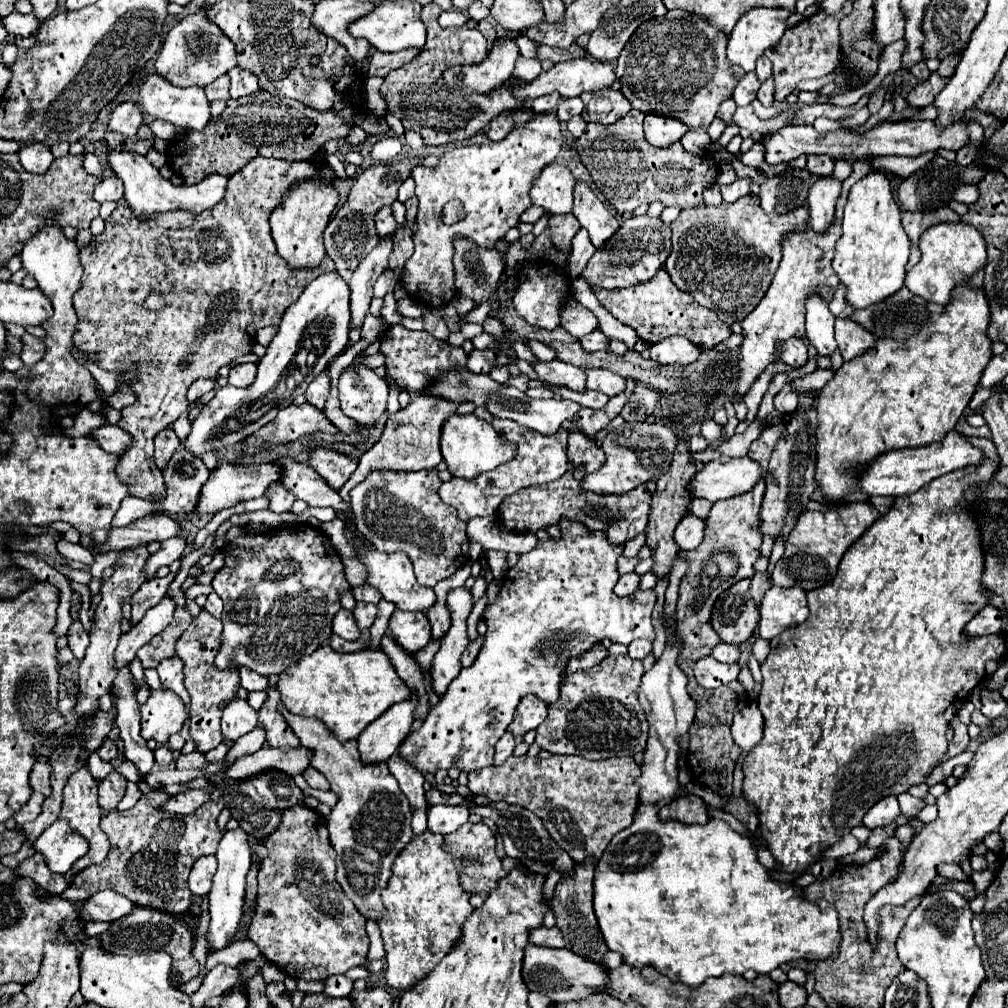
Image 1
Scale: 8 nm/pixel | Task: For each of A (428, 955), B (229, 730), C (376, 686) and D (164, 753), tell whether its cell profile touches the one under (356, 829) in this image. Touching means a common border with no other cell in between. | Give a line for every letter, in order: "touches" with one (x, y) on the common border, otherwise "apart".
A: touches (391, 878)
B: apart
C: touches (318, 719)
D: apart

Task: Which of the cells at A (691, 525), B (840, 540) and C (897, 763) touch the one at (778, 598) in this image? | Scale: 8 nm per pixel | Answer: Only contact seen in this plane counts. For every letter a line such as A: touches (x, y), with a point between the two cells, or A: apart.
A: apart
B: touches (790, 586)
C: touches (799, 623)

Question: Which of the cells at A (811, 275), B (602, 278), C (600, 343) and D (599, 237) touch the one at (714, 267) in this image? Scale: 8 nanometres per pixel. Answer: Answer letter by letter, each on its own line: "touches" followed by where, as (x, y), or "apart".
A: touches (770, 282)
B: touches (670, 246)
C: apart
D: apart

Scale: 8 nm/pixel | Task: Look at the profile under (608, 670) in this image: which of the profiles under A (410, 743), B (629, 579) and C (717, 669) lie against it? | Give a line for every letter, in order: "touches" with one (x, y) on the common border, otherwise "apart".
A: touches (558, 694)
B: apart
C: apart

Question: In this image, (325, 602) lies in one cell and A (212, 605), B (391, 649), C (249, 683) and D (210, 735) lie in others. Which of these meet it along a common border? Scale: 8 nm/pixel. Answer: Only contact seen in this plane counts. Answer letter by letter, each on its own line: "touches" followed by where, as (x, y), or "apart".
A: touches (222, 601)
B: apart
C: touches (254, 670)
D: touches (217, 651)

